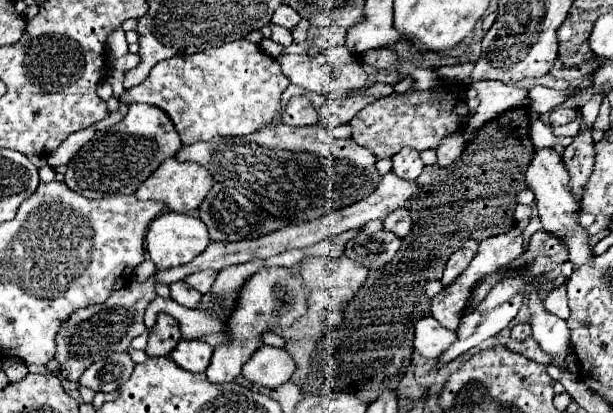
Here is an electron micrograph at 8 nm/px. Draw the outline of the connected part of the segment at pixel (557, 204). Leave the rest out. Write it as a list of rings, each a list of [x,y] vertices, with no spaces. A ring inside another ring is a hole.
[[[538,148],[532,156],[532,162],[526,170],[526,184],[528,188],[534,192],[536,196],[536,206],[538,206],[538,216],[540,222],[544,226],[544,230],[556,234],[558,238],[562,238],[564,242],[568,242],[568,252],[570,252],[570,262],[572,264],[584,264],[588,262],[594,254],[592,248],[588,246],[588,236],[584,232],[584,228],[580,226],[580,216],[576,216],[580,212],[580,204],[576,204],[578,200],[568,192],[568,170],[562,164],[562,158],[552,150],[552,148]]]

